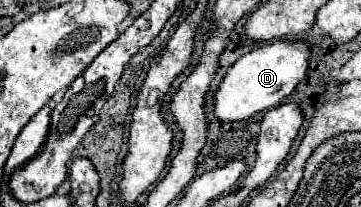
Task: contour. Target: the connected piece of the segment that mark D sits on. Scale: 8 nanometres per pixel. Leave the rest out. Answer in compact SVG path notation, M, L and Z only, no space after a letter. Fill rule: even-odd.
M275 40L251 50L227 68L213 98L213 116L219 122L235 122L247 120L257 112L279 106L281 100L289 96L295 90L295 86L303 80L307 72L307 60L309 46L303 42Z

